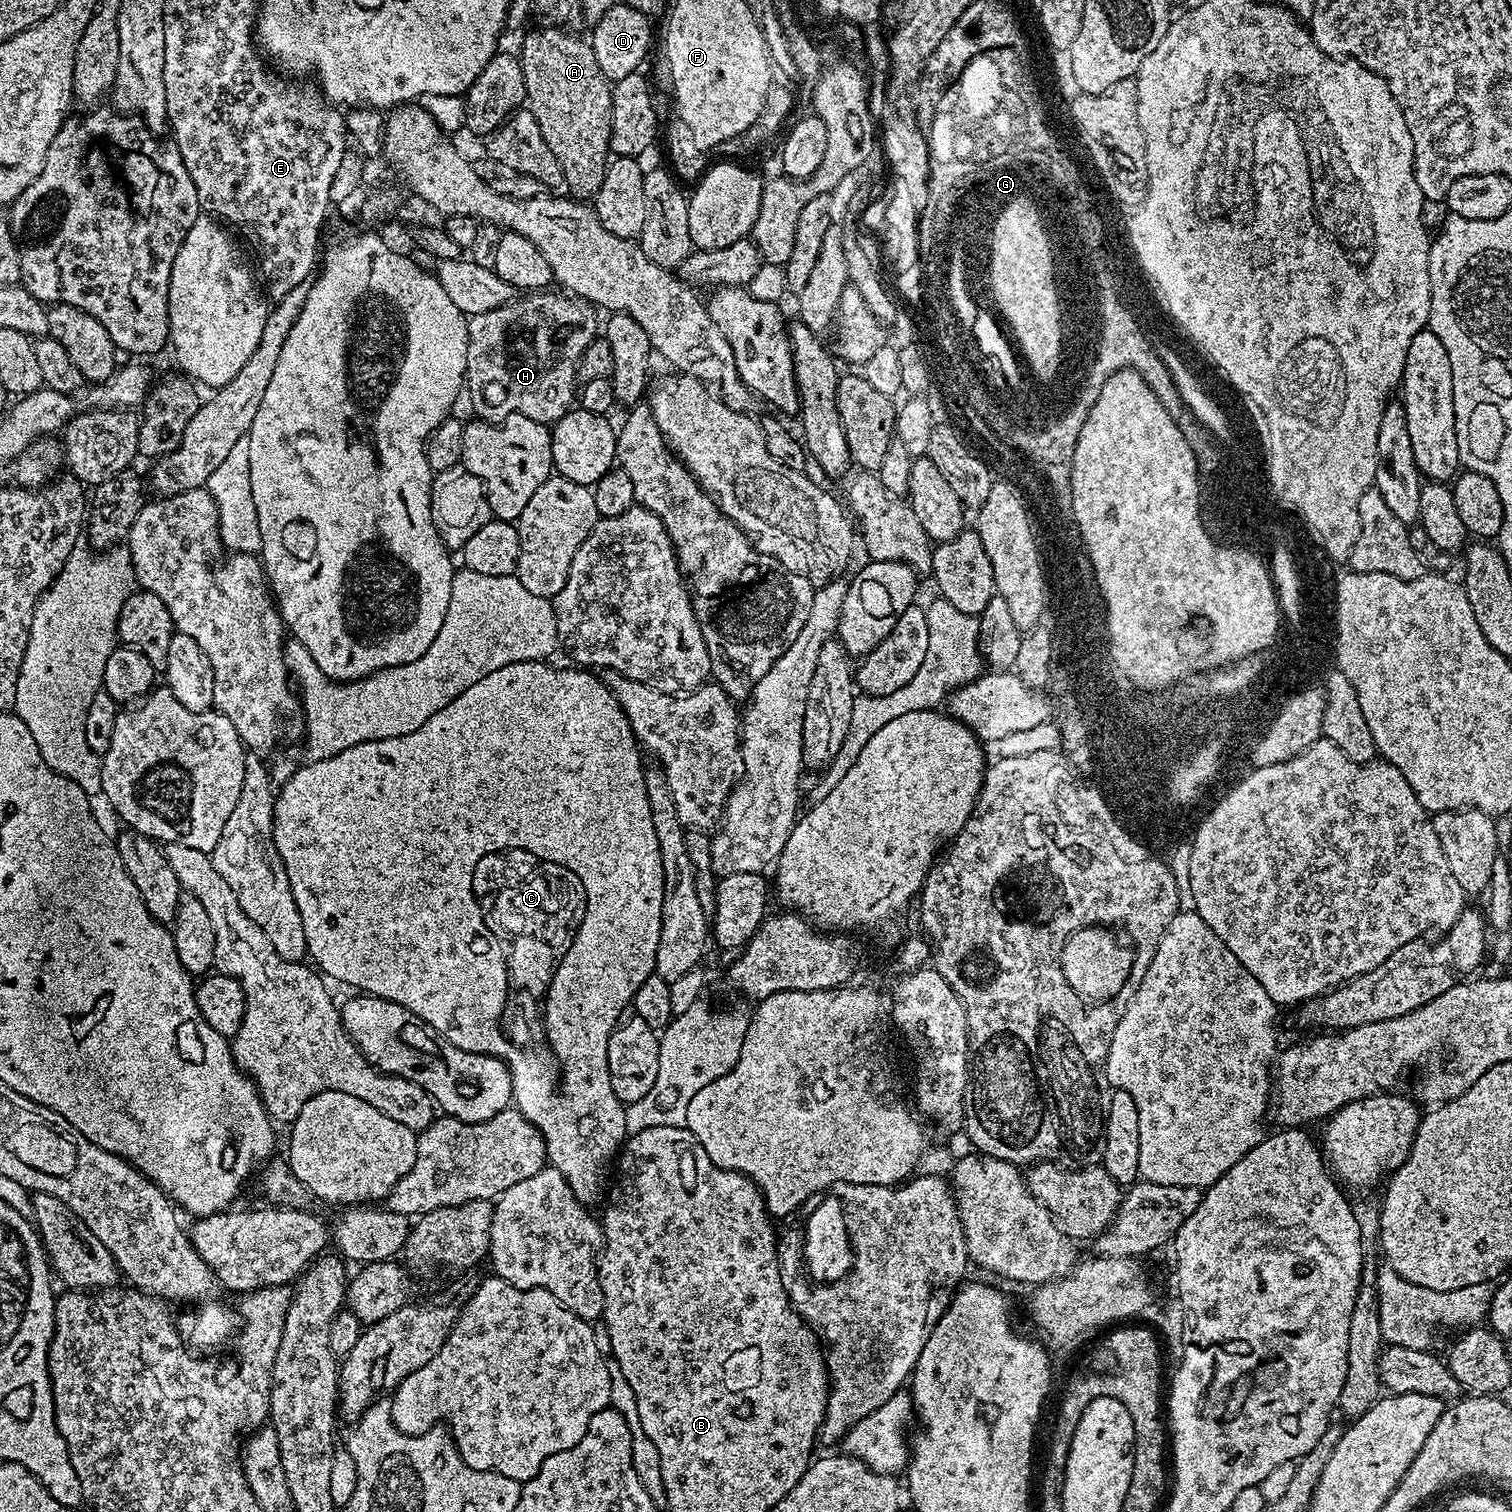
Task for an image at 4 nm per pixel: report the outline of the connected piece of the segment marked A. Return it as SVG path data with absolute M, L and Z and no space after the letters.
M540 26L525 38L518 55L526 82L527 111L534 114L546 146L562 166L564 188L573 197L592 198L610 163L612 84L602 74L591 43L568 32L560 26Z

